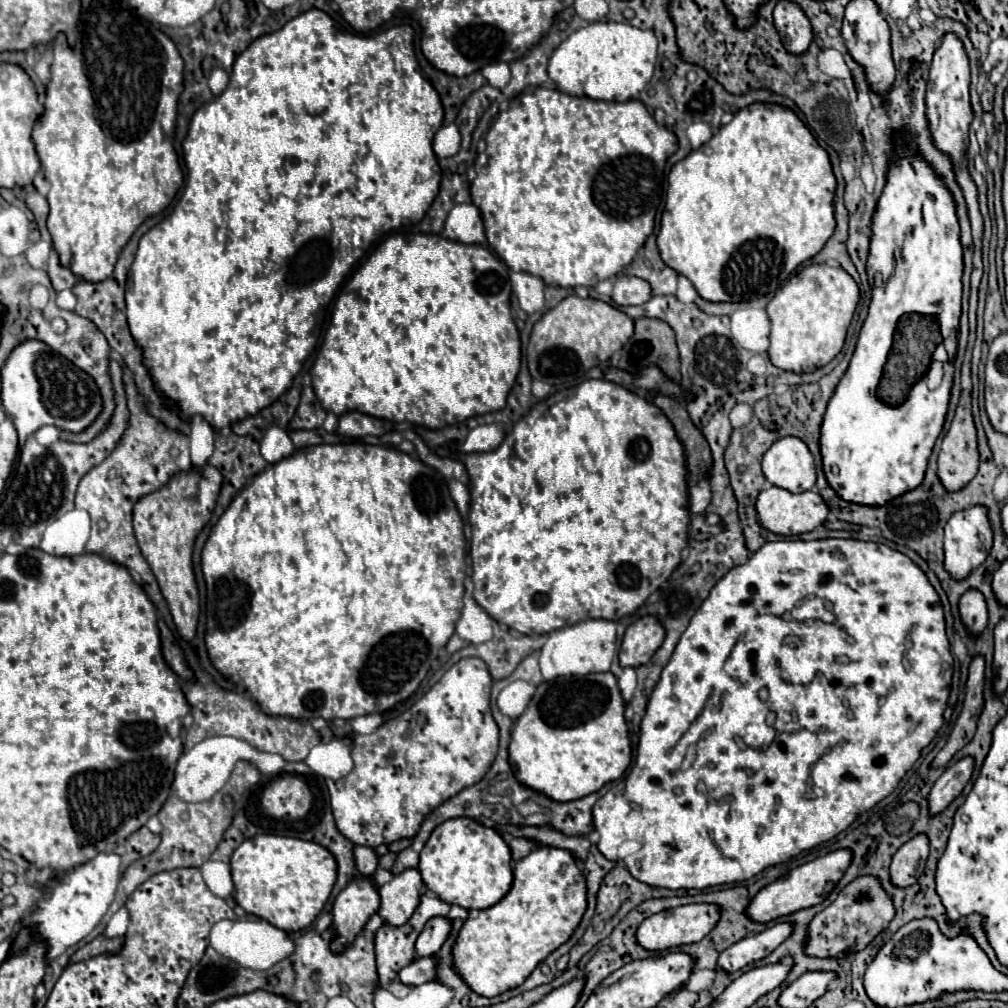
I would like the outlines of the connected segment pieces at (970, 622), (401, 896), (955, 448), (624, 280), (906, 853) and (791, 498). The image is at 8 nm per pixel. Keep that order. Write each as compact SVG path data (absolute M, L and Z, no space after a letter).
M968 589L960 597L960 615L972 635L982 633L988 623L988 607L984 595L978 589Z
M416 867L404 869L400 875L396 875L390 883L380 887L380 915L390 925L404 925L414 909L420 903L420 889L422 889L422 877Z
M966 359L966 363L962 365L962 395L960 395L960 403L954 415L954 421L950 423L950 429L946 433L946 437L942 439L942 447L938 453L938 477L944 483L944 487L948 491L958 491L962 489L966 483L972 481L972 477L978 471L978 437L976 437L976 425L972 419L972 403L970 403L970 393L972 393L972 383L970 383L970 361Z
M620 277L614 283L612 299L616 305L644 305L652 297L652 289L648 281L640 277Z
M918 833L910 841L906 841L892 857L890 865L890 877L892 883L898 887L908 887L916 883L916 875L924 869L928 859L928 847L930 841L924 837L924 833Z
M770 487L770 489L760 491L758 501L756 501L756 511L758 511L762 527L788 537L788 535L800 535L800 533L816 529L818 525L822 525L826 521L830 509L824 503L824 499L820 497L820 493L816 493L816 491L790 493L780 487Z

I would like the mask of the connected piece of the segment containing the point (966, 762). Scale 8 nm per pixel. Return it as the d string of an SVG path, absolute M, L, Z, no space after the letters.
M962 757L954 765L950 765L934 783L928 803L930 803L930 813L940 813L944 811L964 789L964 785L970 781L974 771L974 759L972 757Z

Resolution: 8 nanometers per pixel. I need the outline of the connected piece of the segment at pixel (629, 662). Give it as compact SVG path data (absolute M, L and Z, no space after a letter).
M644 615L626 629L620 647L622 667L640 667L652 659L656 649L662 645L666 633L664 625L654 615Z

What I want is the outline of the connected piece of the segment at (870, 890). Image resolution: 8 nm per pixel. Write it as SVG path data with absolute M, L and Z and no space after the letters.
M864 875L856 877L856 881L848 883L840 895L830 903L826 909L822 909L808 927L808 943L806 953L814 957L844 957L850 951L864 949L878 933L882 933L888 923L894 919L896 909L892 903L892 897L884 891L878 877Z

